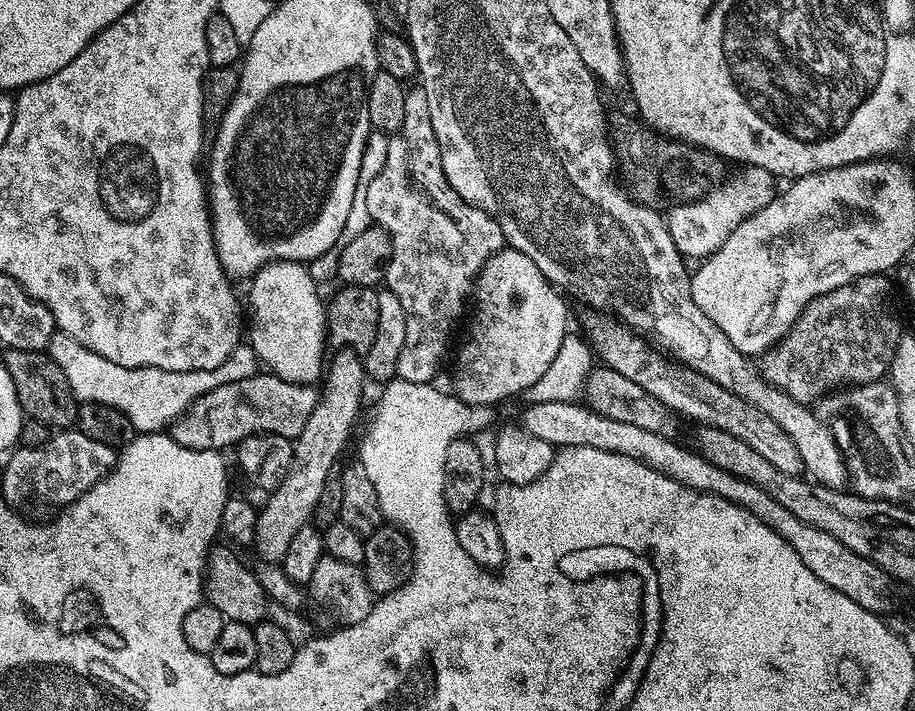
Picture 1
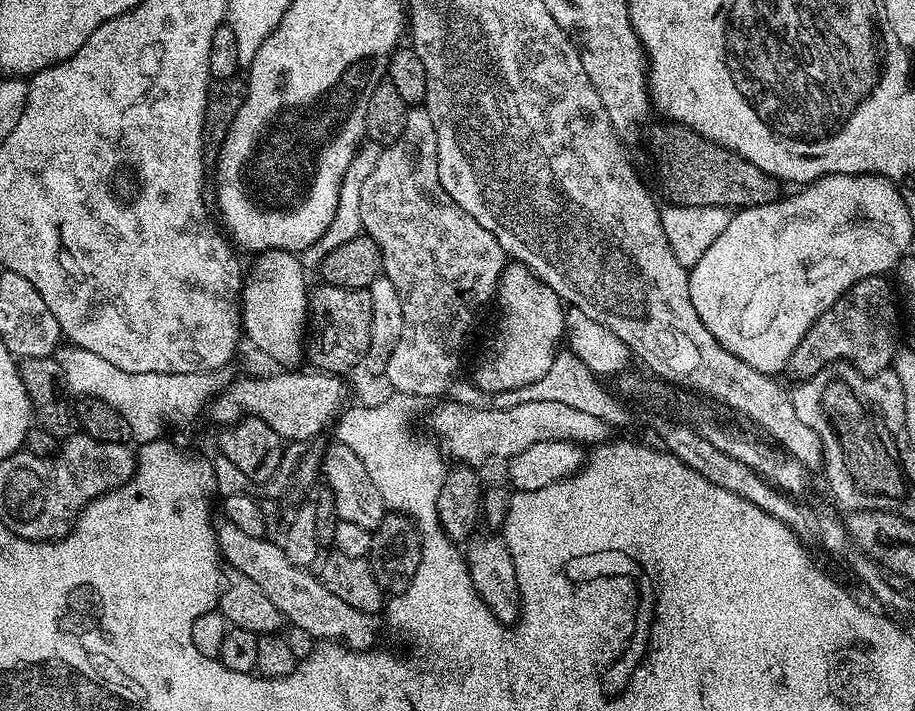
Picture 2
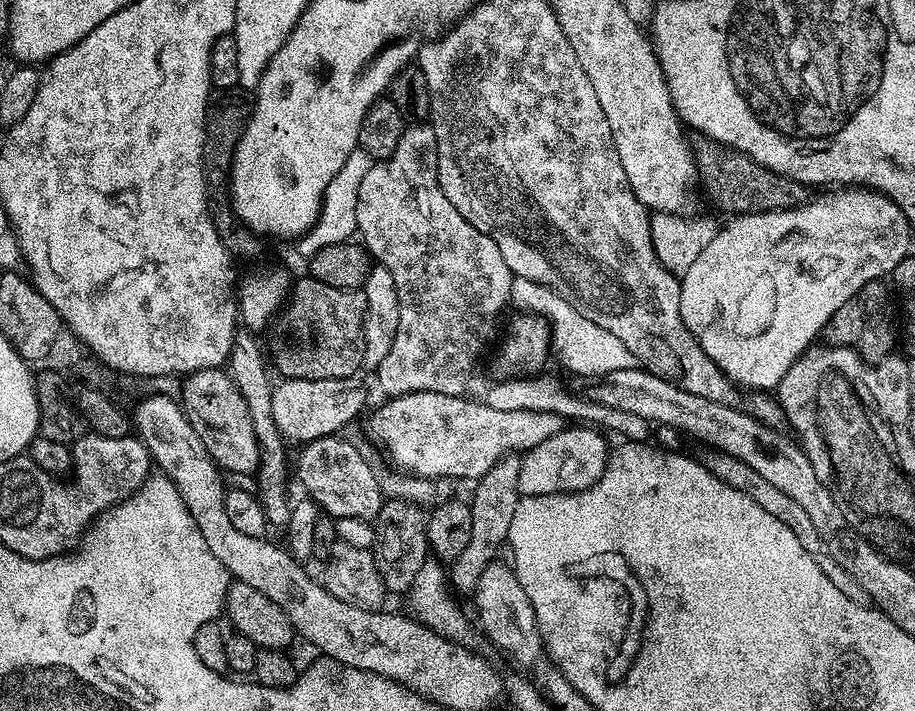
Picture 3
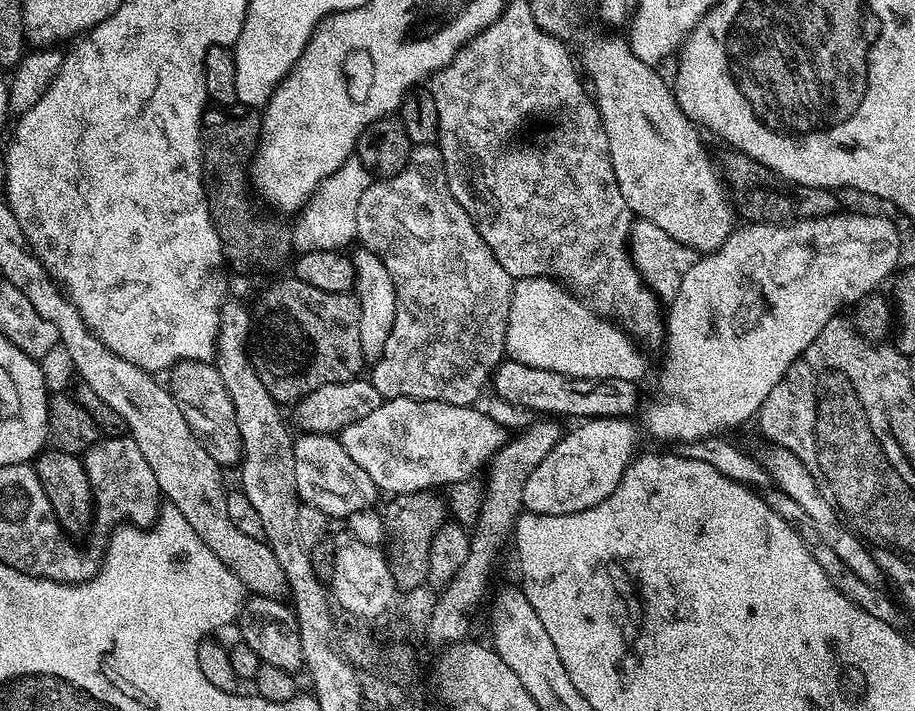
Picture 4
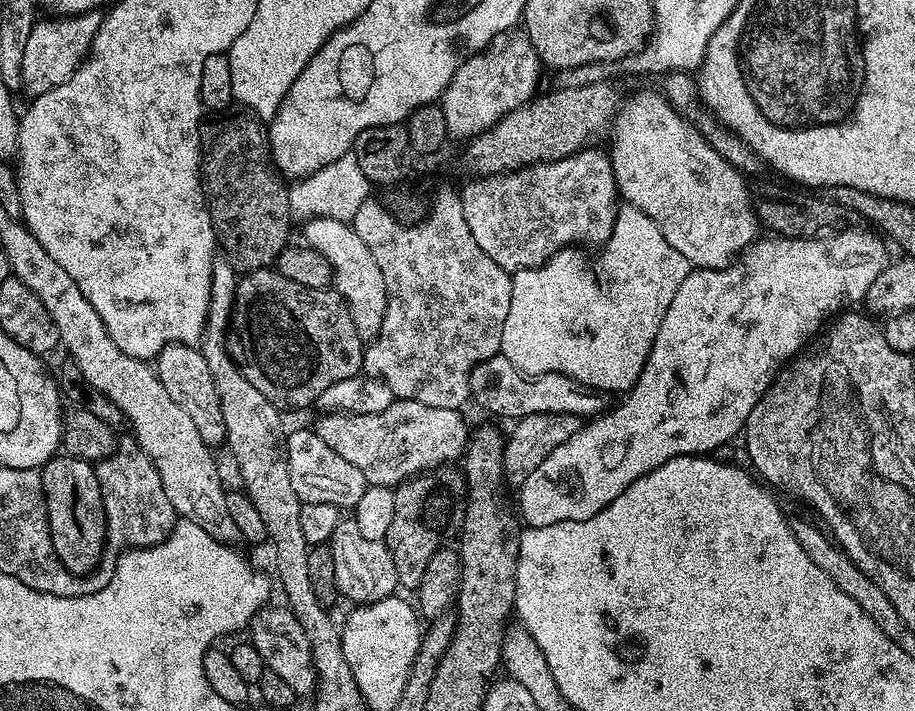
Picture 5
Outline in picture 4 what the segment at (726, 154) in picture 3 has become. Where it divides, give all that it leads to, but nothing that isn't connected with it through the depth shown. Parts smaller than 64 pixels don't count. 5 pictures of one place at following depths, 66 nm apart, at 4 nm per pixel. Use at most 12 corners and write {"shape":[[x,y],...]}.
{"shape":[[744,152],[722,164],[739,217],[783,224],[833,215],[837,193],[783,181]]}

